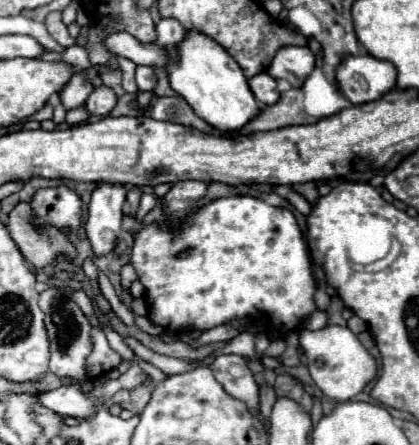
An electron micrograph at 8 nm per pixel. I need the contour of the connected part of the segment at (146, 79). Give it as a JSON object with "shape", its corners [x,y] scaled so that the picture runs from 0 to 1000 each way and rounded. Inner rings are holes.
{"shape":[[[327,148],[322,184],[327,184],[327,193],[332,193],[332,207],[365,207],[370,193],[375,193],[370,157],[356,153],[356,148]]]}

